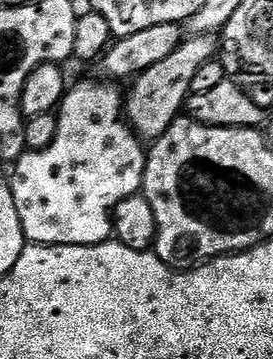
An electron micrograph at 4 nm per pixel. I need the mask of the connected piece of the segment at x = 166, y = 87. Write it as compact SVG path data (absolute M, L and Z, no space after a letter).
M173 53L168 59L160 59L160 63L152 63L143 73L133 78L134 85L124 97L124 116L131 129L139 138L156 139L168 131L170 124L183 112L186 98L190 96L190 80L196 68L192 58L182 58Z

